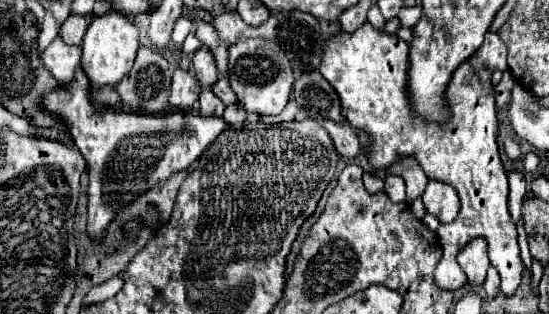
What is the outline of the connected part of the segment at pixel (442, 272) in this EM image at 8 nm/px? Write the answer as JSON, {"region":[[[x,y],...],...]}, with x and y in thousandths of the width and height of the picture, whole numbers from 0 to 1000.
{"region":[[[665,67],[647,105],[603,111],[592,131],[592,175],[585,182],[581,226],[614,290],[632,392],[672,436],[672,481],[665,494],[679,538],[705,545],[716,519],[752,500],[781,570],[818,583],[832,608],[840,634],[832,710],[818,710],[814,729],[796,729],[796,755],[807,780],[807,818],[792,850],[796,908],[832,927],[851,901],[851,876],[832,838],[832,806],[854,768],[876,755],[887,774],[894,844],[909,863],[911,924],[931,946],[949,901],[953,831],[945,818],[942,736],[923,666],[927,596],[905,468],[909,392],[894,271],[894,232],[923,220],[923,150],[905,105],[891,99],[865,175],[829,226],[814,277],[821,379],[807,404],[756,379],[745,354],[738,271],[741,169],[745,150],[738,131]]]}

